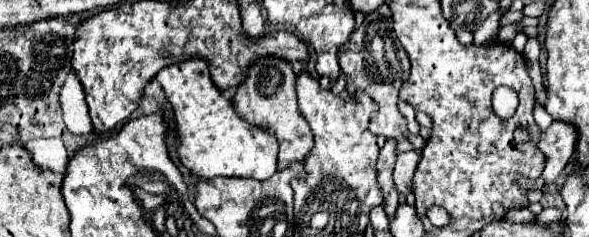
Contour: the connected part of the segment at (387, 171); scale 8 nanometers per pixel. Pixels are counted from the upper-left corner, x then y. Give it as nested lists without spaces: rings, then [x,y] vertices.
[[[387,140],[385,146],[381,148],[381,154],[379,154],[379,186],[383,190],[383,196],[385,196],[385,212],[387,216],[391,218],[393,212],[397,210],[397,190],[395,190],[395,182],[393,182],[393,170],[395,170],[395,160],[397,160],[397,152],[395,152],[395,144],[393,140]]]

